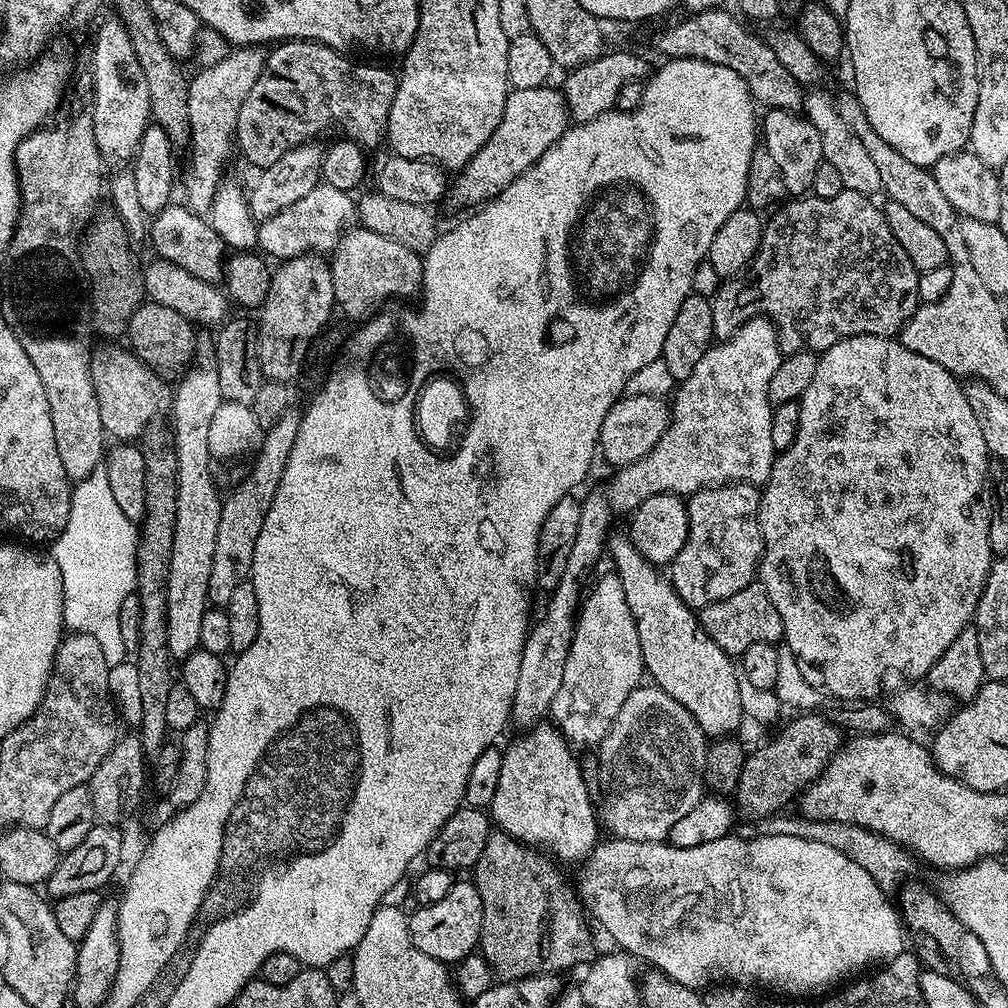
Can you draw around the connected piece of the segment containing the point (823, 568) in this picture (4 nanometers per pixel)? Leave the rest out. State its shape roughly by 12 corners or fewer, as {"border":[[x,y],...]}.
{"border":[[819,353],[758,583],[832,696],[920,682],[994,545],[965,385]]}

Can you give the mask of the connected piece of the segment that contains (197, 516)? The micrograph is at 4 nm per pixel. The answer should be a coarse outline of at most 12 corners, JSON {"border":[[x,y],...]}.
{"border":[[217,349],[170,396],[176,521],[166,642],[200,647],[222,507],[210,421],[224,400]]}

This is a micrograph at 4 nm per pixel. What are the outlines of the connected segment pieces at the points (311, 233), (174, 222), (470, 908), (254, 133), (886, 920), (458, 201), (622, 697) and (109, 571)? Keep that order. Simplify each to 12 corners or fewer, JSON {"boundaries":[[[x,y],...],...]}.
{"boundaries":[[[323,182],[259,221],[256,243],[276,262],[330,254],[358,204]],[[155,213],[152,248],[194,278],[223,277],[226,245],[203,215]],[[471,879],[408,917],[422,954],[455,966],[480,943],[482,898]],[[285,40],[238,114],[256,170],[331,128],[385,139],[397,73]],[[806,838],[601,839],[591,919],[697,990],[812,998],[905,951]],[[512,88],[492,137],[455,173],[472,210],[530,170],[570,126],[563,91]],[[615,571],[583,597],[550,716],[604,741],[646,676]],[[102,466],[51,545],[65,629],[126,658],[137,525]]]}

